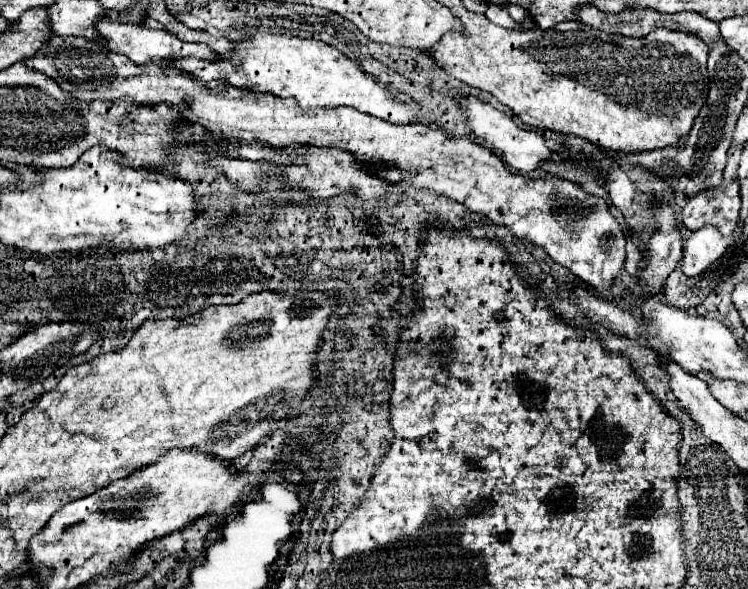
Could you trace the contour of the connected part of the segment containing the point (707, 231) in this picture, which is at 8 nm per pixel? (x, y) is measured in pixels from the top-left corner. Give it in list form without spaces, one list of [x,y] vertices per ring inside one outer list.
[[[714,226],[702,228],[702,230],[694,232],[690,236],[690,240],[684,244],[682,272],[688,278],[700,276],[714,262],[718,262],[726,250],[728,250],[728,244],[726,244],[724,236]]]

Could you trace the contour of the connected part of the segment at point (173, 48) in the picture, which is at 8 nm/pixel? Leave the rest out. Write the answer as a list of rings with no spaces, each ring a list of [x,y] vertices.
[[[100,22],[98,26],[98,32],[102,38],[108,40],[108,48],[116,54],[124,54],[126,58],[130,58],[134,64],[150,64],[150,62],[156,62],[156,60],[172,60],[172,58],[188,58],[188,56],[194,56],[194,58],[200,58],[200,60],[212,60],[216,58],[216,52],[208,48],[208,44],[190,44],[190,42],[184,42],[180,40],[176,34],[170,34],[168,30],[152,30],[152,28],[146,28],[146,26],[134,26],[134,24],[116,24],[116,22]]]

